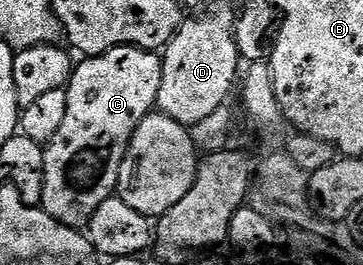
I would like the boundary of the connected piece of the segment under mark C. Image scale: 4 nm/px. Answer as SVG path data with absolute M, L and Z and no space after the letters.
M119 46L101 52L99 56L88 56L83 64L73 69L65 85L68 98L68 110L64 113L64 122L60 130L45 145L44 151L44 186L42 187L41 207L69 228L85 229L90 223L92 214L100 202L115 195L120 178L120 166L124 154L130 145L136 126L145 116L155 111L162 77L162 57L157 51L139 46Z

